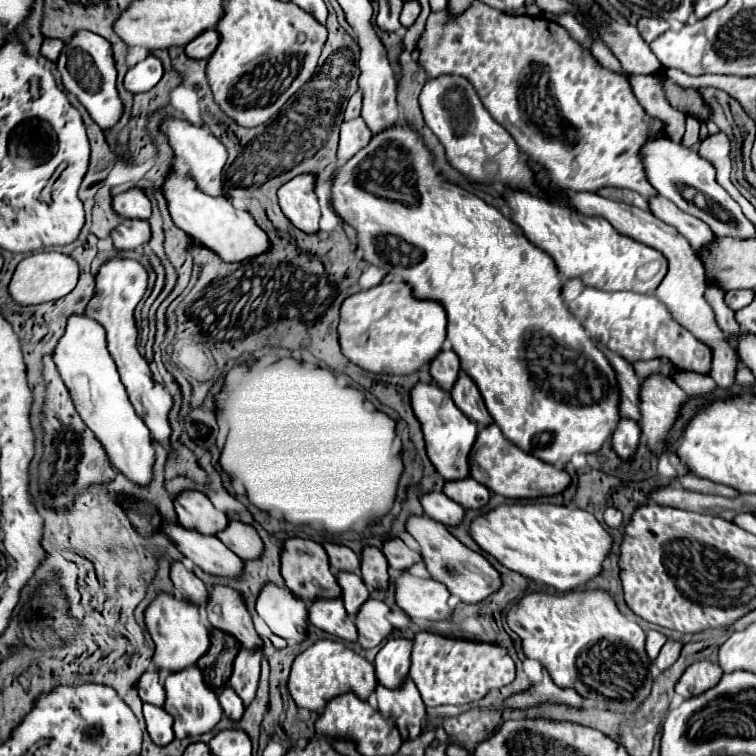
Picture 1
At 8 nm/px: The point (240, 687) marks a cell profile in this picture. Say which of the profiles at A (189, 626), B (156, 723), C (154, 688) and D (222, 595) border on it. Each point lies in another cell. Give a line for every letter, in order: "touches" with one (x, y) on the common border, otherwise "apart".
A: apart
B: apart
C: apart
D: touches (253, 647)

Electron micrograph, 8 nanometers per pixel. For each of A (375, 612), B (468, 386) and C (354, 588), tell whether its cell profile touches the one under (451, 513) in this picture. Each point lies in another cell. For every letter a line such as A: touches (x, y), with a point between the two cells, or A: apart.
A: apart
B: apart
C: apart

